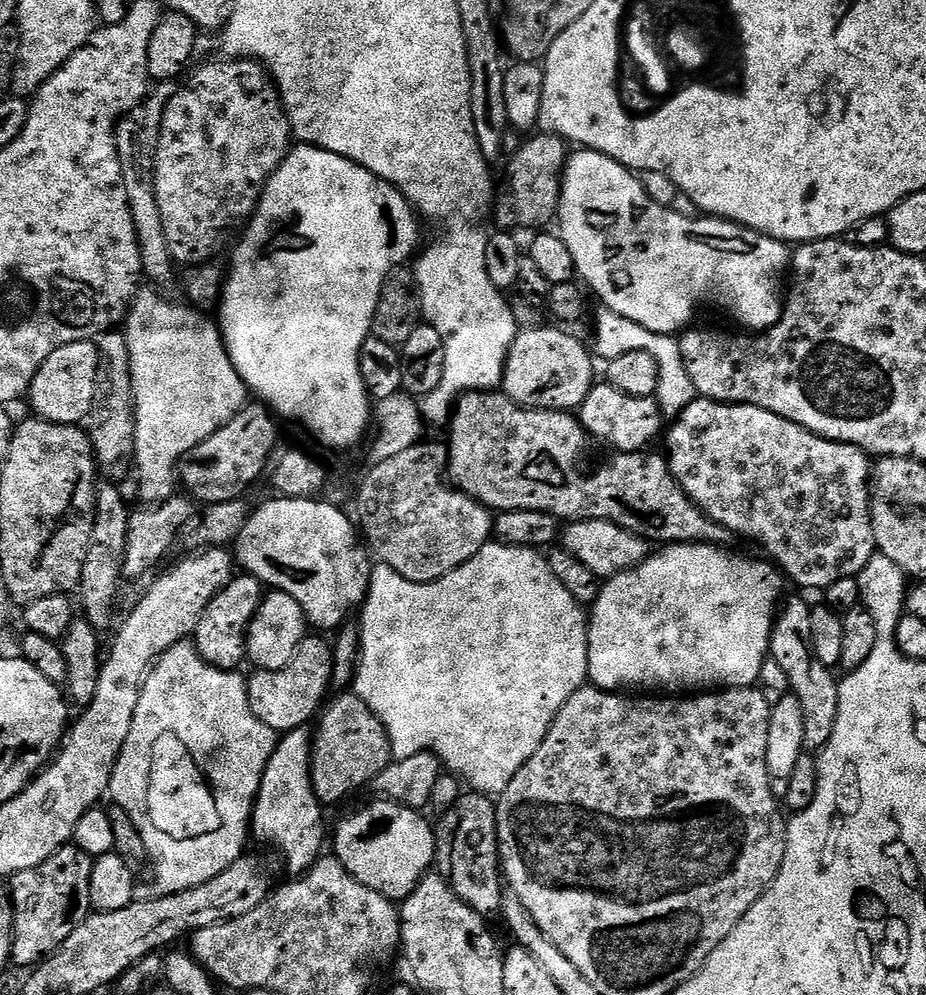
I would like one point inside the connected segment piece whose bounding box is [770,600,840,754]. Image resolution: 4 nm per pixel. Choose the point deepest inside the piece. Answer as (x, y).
(810, 681)

